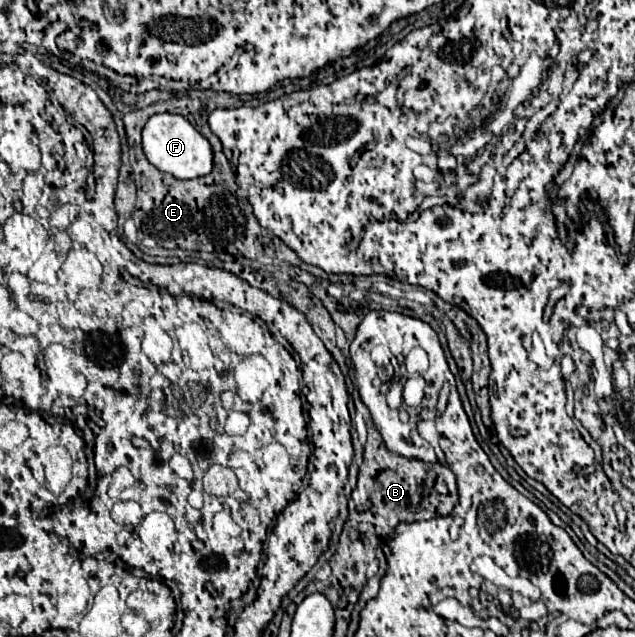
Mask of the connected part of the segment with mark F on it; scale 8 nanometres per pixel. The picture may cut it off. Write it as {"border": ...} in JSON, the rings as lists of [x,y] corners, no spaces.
{"border":[[[155,114],[143,128],[143,152],[147,160],[161,172],[173,174],[175,178],[201,178],[213,168],[213,150],[205,136],[201,136],[191,122],[181,114]]]}

